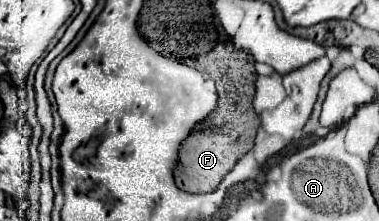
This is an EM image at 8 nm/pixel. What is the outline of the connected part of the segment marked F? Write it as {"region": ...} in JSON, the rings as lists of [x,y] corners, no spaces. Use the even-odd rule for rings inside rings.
{"region":[[[228,47],[228,51],[222,51],[222,55],[218,55],[218,51],[212,49],[200,57],[186,57],[186,59],[198,61],[190,65],[216,79],[218,105],[212,111],[212,115],[206,117],[198,125],[198,129],[190,131],[190,135],[180,145],[180,151],[178,151],[180,163],[176,163],[174,167],[174,179],[182,191],[208,193],[208,191],[214,191],[224,179],[224,175],[236,165],[236,161],[254,147],[256,131],[260,127],[260,117],[252,107],[256,69],[254,69],[254,59],[250,61],[248,53],[236,51],[234,47]]]}

